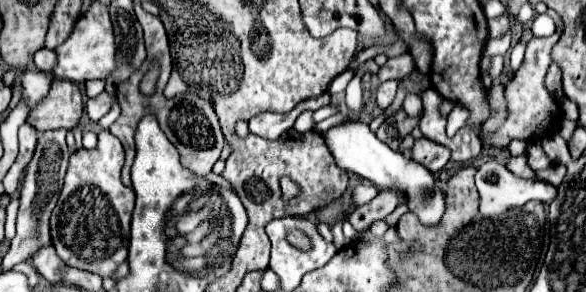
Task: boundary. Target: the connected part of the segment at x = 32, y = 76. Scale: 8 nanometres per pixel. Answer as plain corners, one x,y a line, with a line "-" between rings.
25,70
19,72
21,76
21,98
29,104
29,108
33,108
39,100
43,100
51,88
53,78
49,78
51,74
47,72
39,72
39,70

